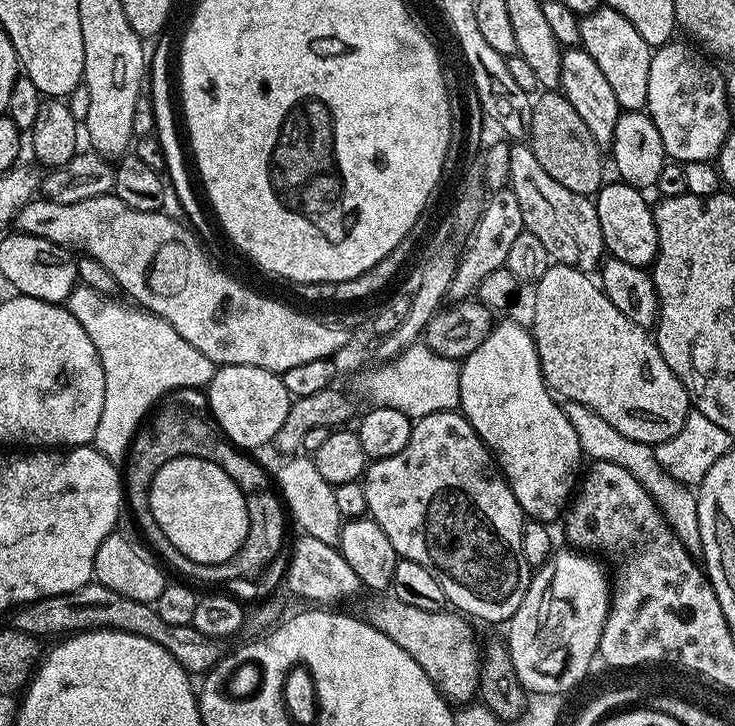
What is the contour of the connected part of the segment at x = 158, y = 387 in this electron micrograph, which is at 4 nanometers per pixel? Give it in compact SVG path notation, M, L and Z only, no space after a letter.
M77 286L68 296L66 307L70 314L74 314L74 318L78 318L78 326L86 330L90 342L94 342L94 350L98 350L102 374L106 378L106 398L102 402L102 418L98 418L98 430L94 434L92 444L111 464L120 466L125 461L132 440L156 408L155 404L175 388L203 389L212 381L214 365L203 352L195 349L190 342L186 342L170 322L136 306L127 308L126 305L119 304L115 298L115 295L104 295L87 286Z

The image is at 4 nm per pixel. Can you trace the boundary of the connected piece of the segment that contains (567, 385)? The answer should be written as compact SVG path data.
M553 263L534 284L536 301L532 304L530 331L536 343L544 383L557 397L582 402L590 410L602 414L614 430L634 438L634 442L653 446L674 438L690 411L688 392L682 382L666 366L655 339L639 328L610 298L589 273L570 265Z

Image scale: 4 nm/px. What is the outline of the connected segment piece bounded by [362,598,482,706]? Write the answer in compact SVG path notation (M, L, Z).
M395 598L372 600L362 611L363 619L377 628L386 638L398 642L444 695L445 700L456 706L463 706L477 695L482 683L482 644L476 641L472 628L463 615L452 610L431 612L406 606L406 602Z

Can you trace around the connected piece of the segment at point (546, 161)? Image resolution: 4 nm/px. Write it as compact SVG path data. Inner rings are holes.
M544 90L532 101L530 130L526 137L534 157L561 186L566 186L576 194L595 197L605 183L602 149L590 134L586 122L582 122L578 110L570 106L564 93L559 90Z

